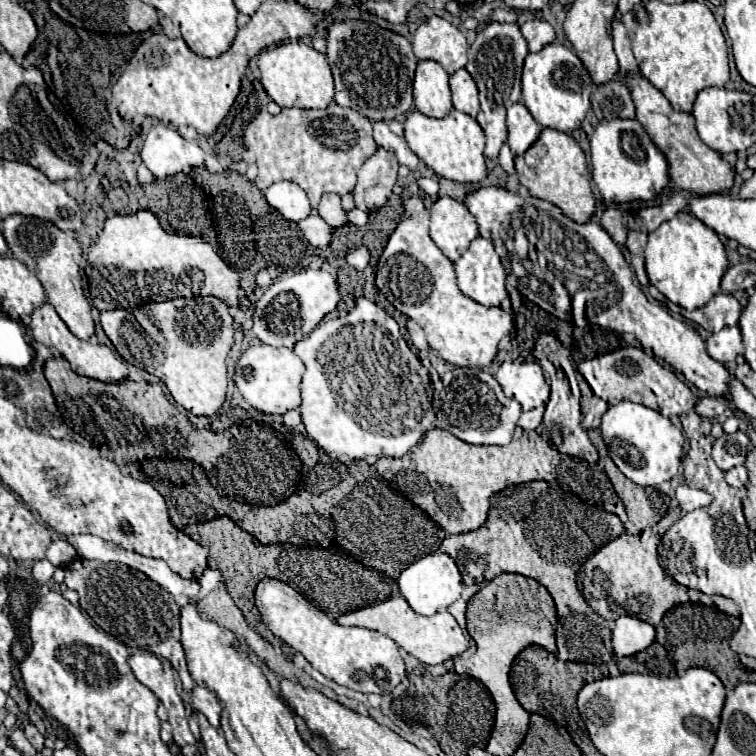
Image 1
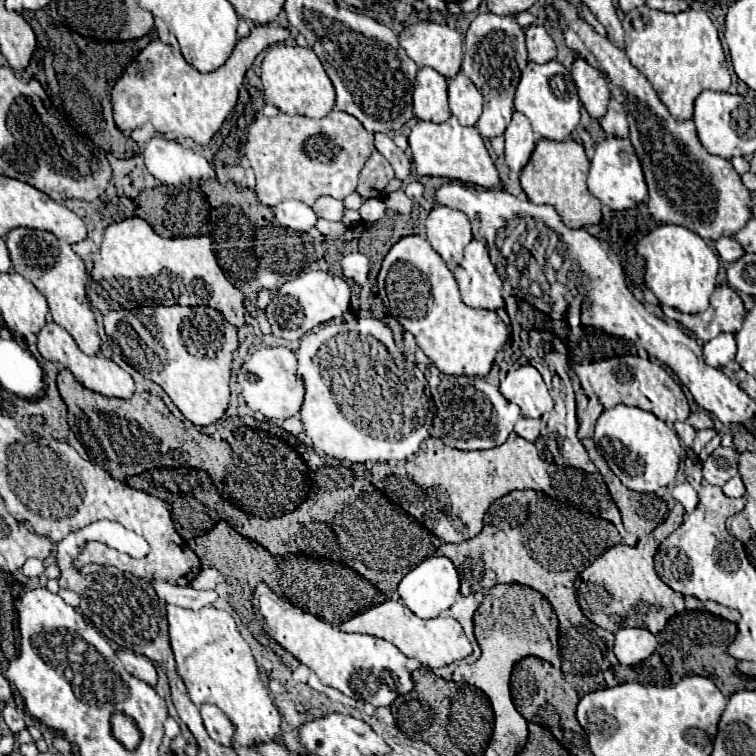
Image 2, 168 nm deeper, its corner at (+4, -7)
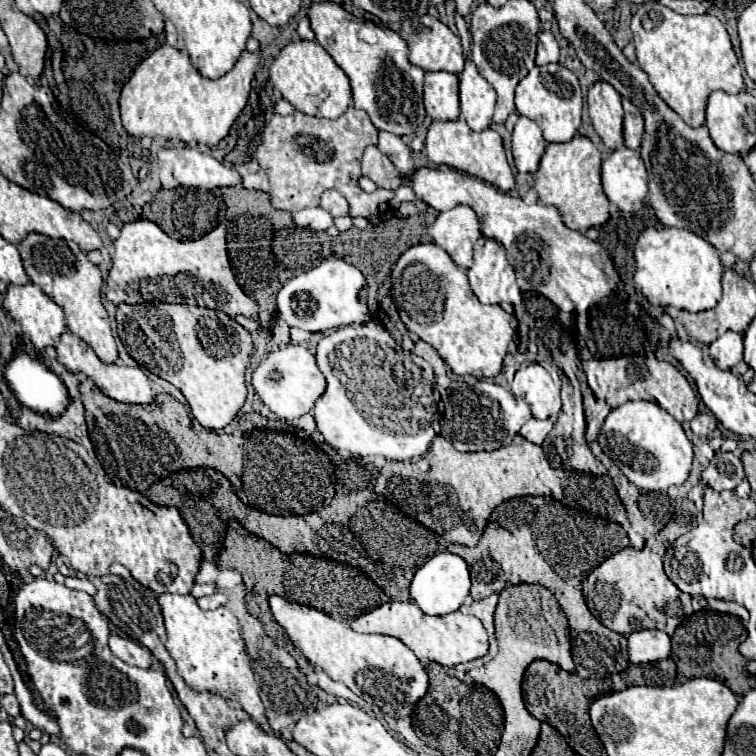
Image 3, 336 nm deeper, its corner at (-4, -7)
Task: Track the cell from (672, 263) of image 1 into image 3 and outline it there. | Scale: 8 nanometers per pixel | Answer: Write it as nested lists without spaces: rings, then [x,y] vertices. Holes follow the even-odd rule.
[[[646,229],[640,233],[634,249],[634,283],[652,305],[672,305],[686,311],[706,311],[716,307],[722,295],[722,261],[716,249],[688,229]]]

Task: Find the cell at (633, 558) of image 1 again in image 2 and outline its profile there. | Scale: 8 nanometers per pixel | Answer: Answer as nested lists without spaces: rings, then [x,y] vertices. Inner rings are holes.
[[[646,539],[646,545],[638,549],[626,543],[618,543],[600,555],[588,569],[580,575],[578,585],[578,603],[582,613],[602,629],[616,633],[624,627],[640,627],[650,633],[660,633],[670,617],[685,610],[703,611],[704,608],[714,615],[720,615],[728,621],[738,621],[738,613],[714,601],[702,603],[693,596],[684,596],[670,589],[654,571],[654,553],[658,545],[654,539]]]

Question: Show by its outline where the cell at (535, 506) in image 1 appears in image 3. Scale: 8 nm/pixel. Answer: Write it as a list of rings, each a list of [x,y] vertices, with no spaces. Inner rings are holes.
[[[516,497],[512,501],[506,501],[494,513],[490,515],[490,521],[484,529],[482,539],[478,545],[464,547],[464,545],[448,545],[450,553],[460,555],[470,569],[472,577],[472,589],[470,595],[474,601],[484,599],[492,593],[498,593],[508,583],[536,583],[546,589],[550,589],[556,599],[562,605],[562,611],[566,613],[566,619],[570,623],[570,643],[572,643],[572,659],[576,665],[576,673],[580,677],[608,677],[618,673],[618,667],[626,669],[628,665],[628,653],[626,653],[626,637],[610,631],[604,627],[586,607],[582,597],[582,581],[590,575],[592,569],[596,569],[606,557],[618,553],[620,549],[628,547],[628,535],[626,531],[612,521],[606,521],[602,517],[592,517],[582,511],[574,511],[560,501],[554,501],[552,497]]]

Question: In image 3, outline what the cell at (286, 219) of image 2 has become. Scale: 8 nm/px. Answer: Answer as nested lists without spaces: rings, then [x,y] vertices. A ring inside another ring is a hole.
[[[304,207],[300,211],[296,211],[294,215],[294,223],[300,227],[308,227],[312,231],[326,231],[332,225],[332,215],[328,211],[324,211],[322,207]]]

